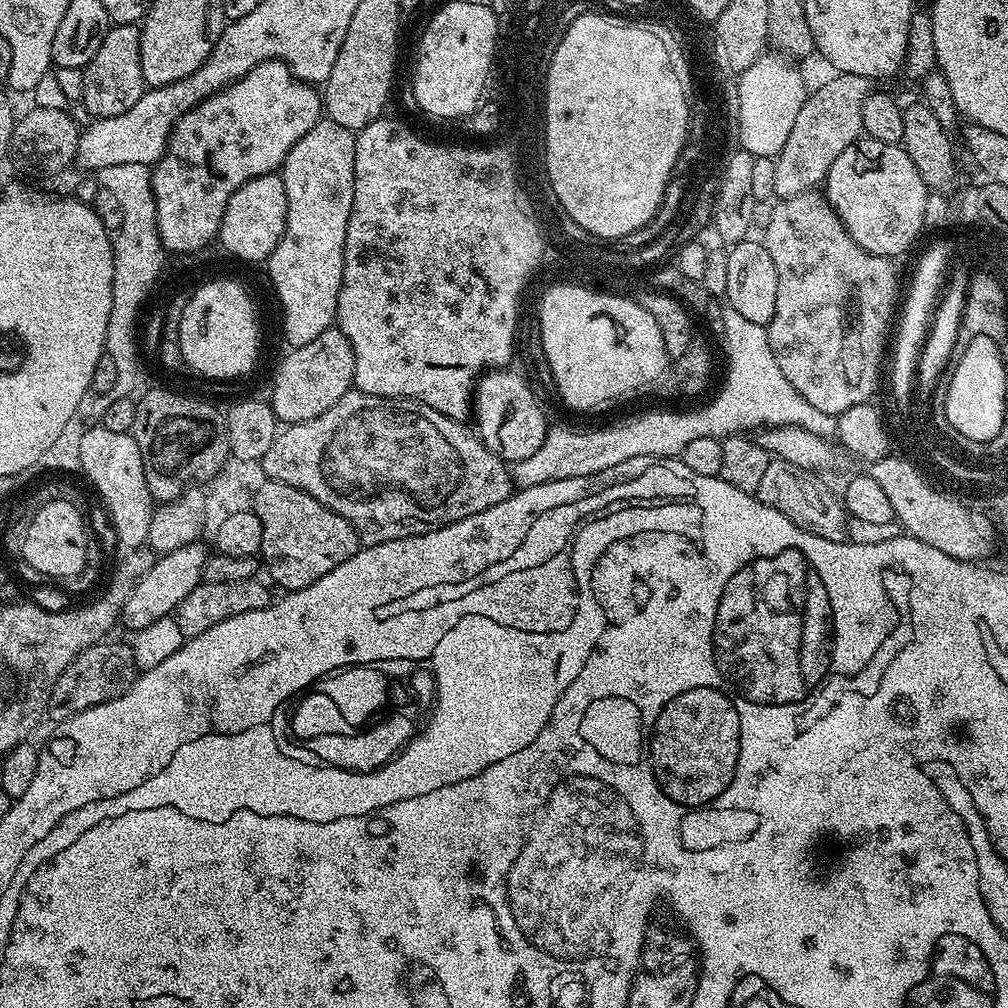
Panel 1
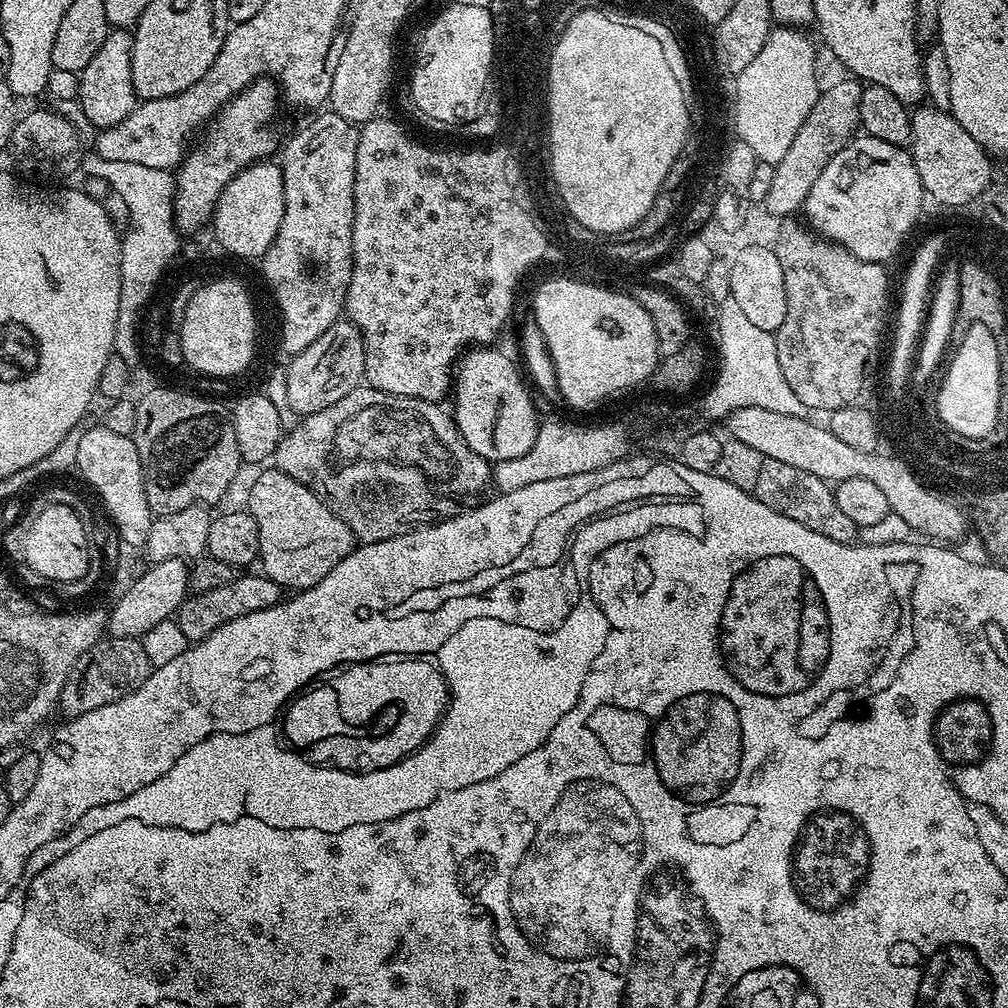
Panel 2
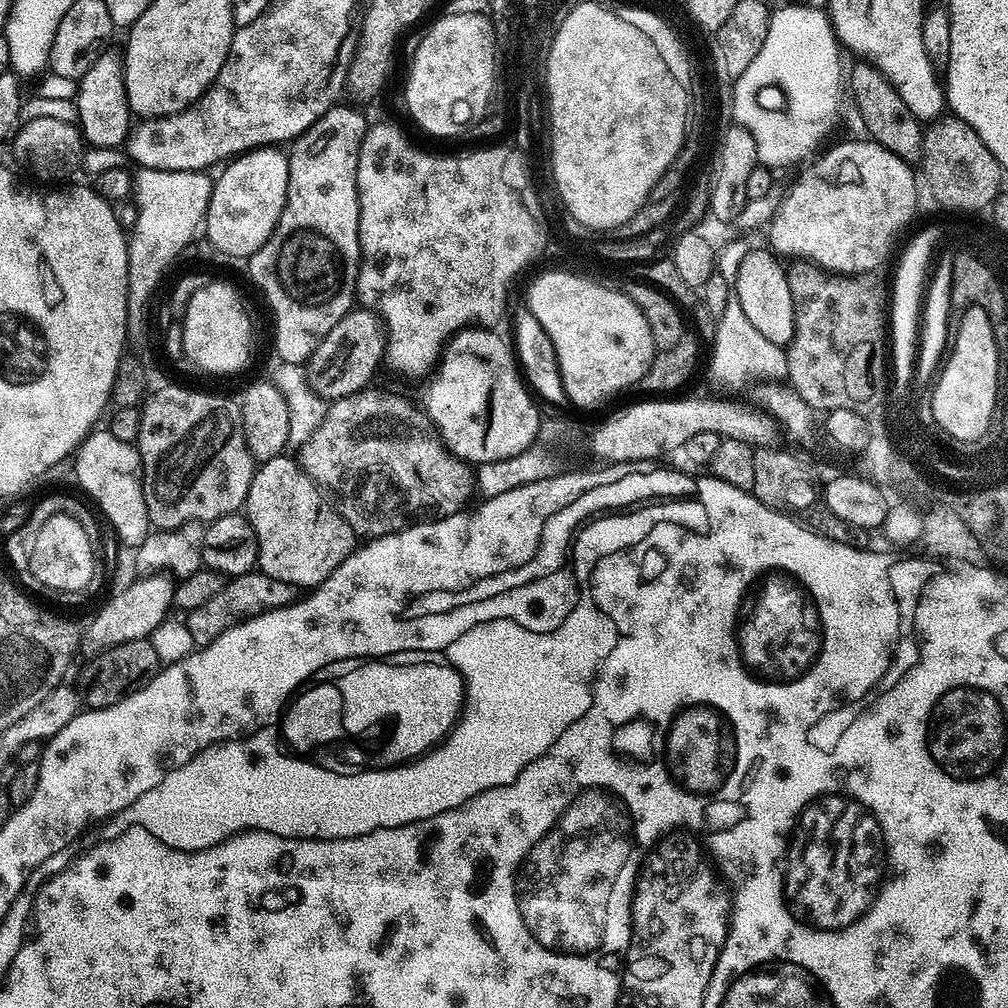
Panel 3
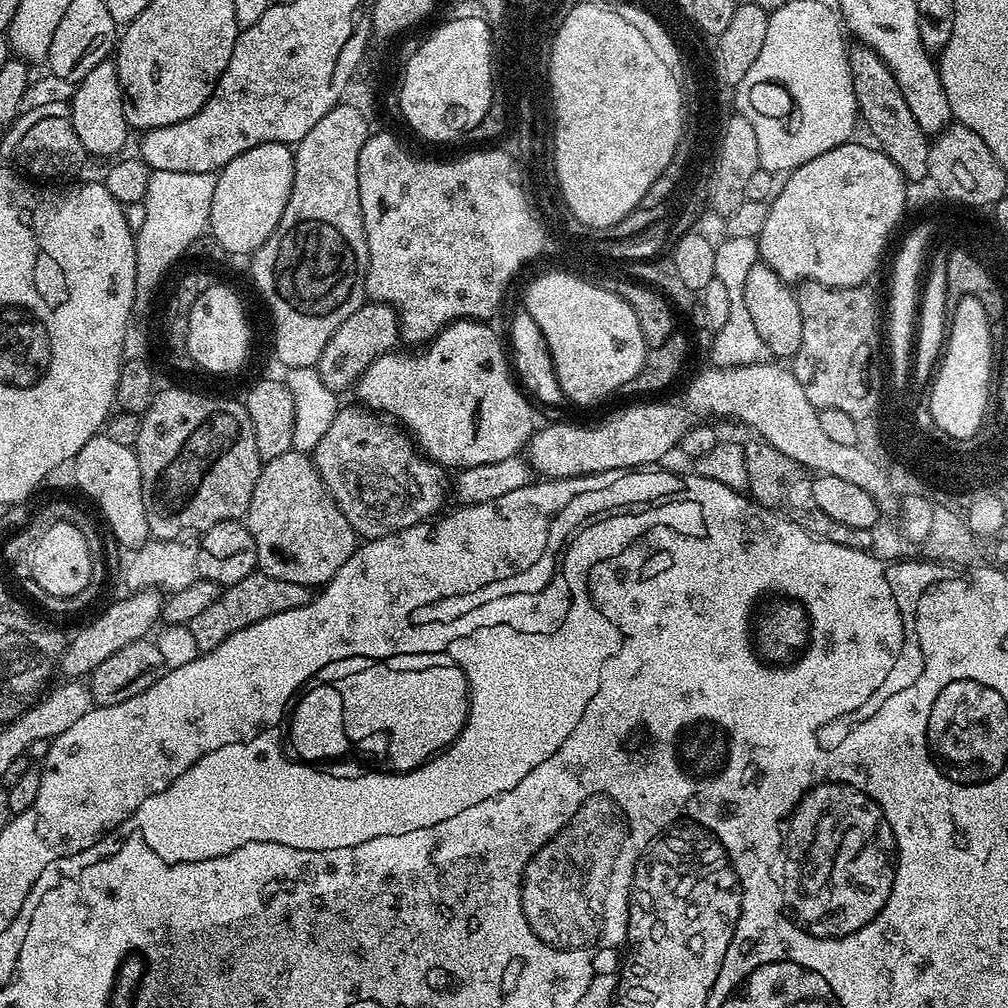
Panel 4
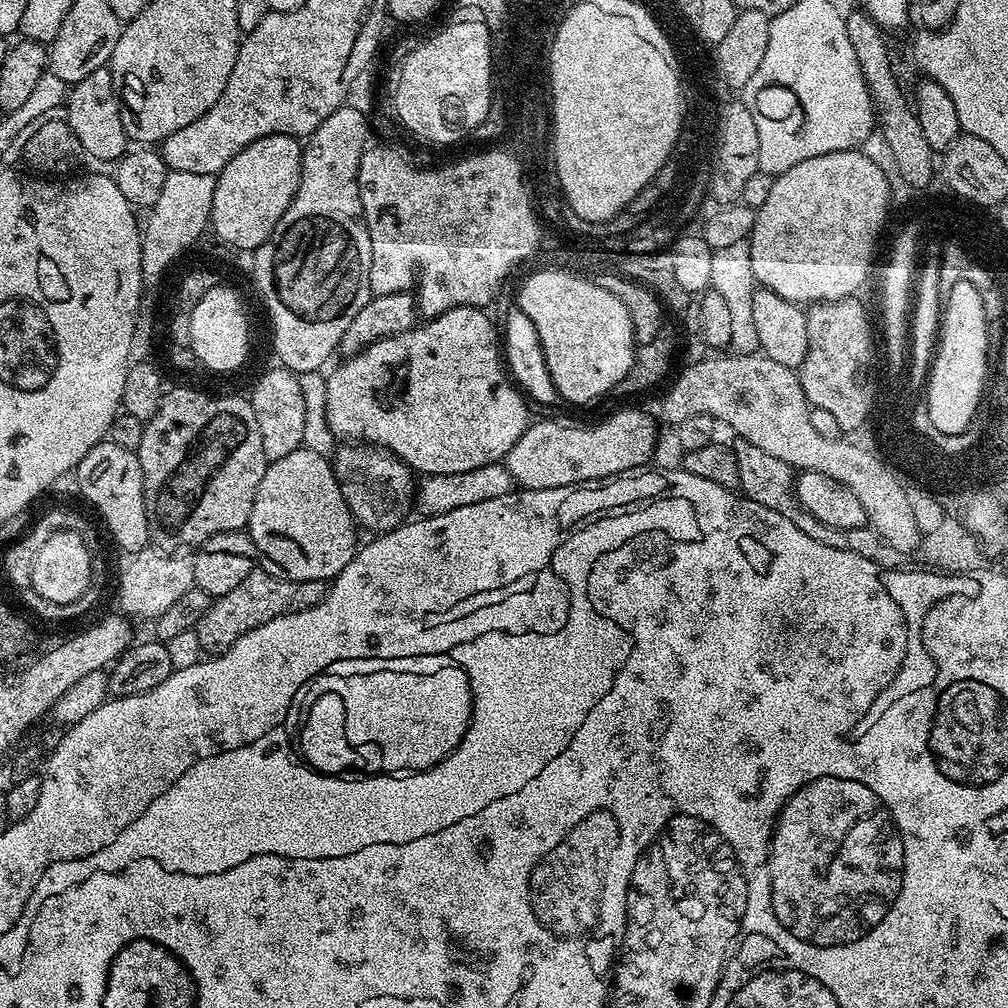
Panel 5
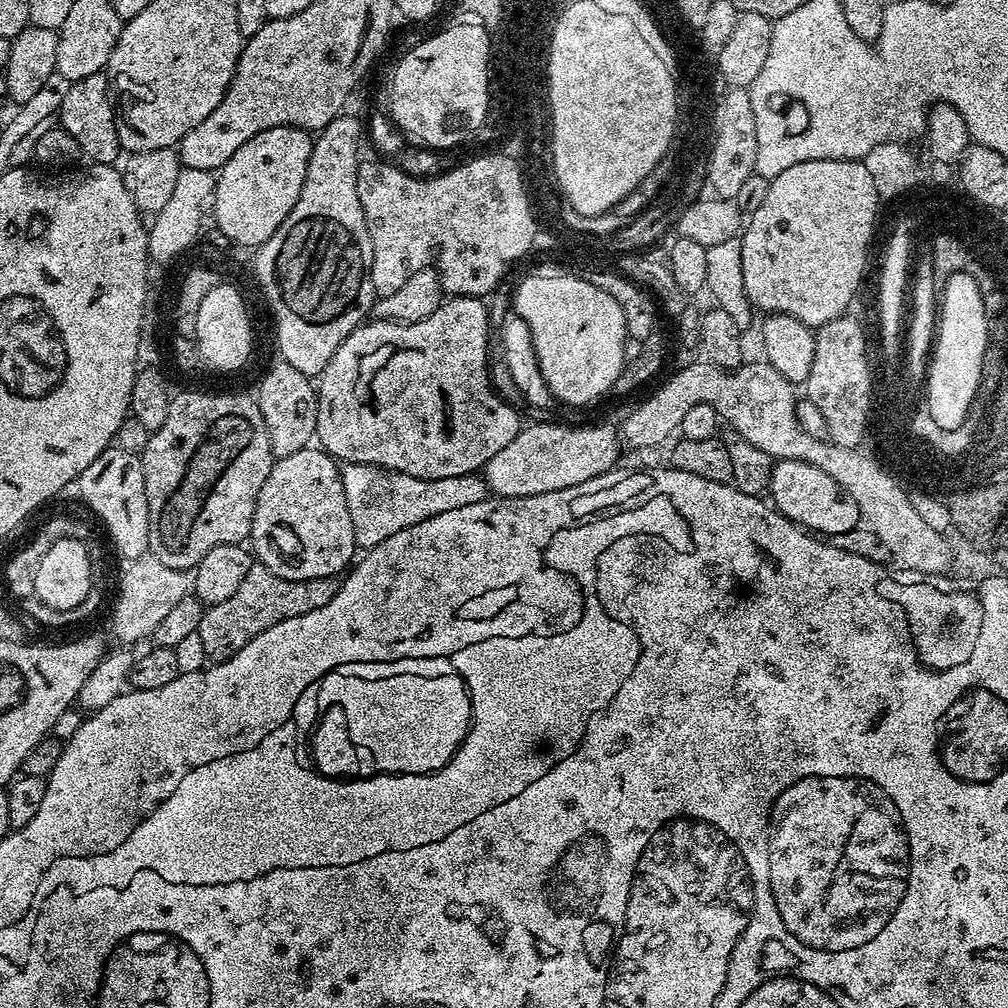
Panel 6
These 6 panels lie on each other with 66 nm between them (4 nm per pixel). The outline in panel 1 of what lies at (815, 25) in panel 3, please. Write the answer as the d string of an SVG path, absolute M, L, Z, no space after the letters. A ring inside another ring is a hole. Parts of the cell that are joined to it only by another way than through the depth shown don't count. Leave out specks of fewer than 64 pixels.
M775 55L759 56L754 66L738 76L736 94L740 103L740 148L754 157L776 158L779 155L806 97L804 76L792 65L795 63L783 55Z

